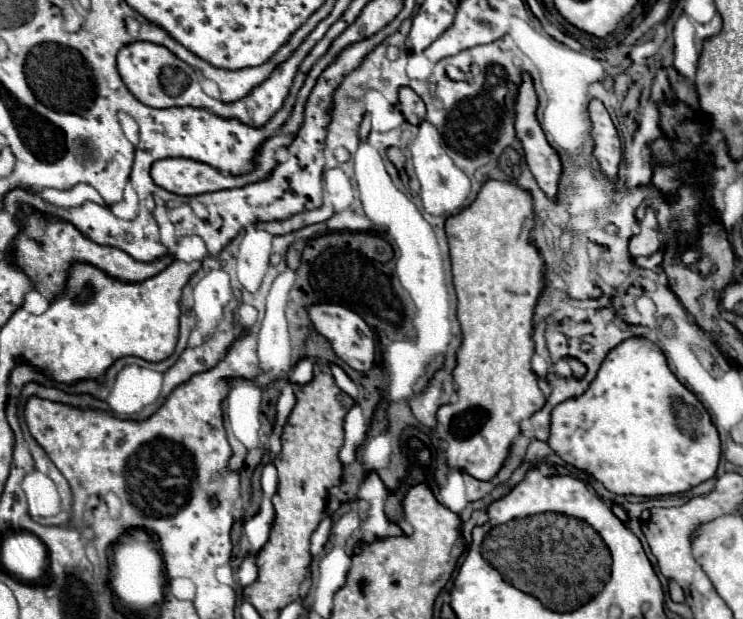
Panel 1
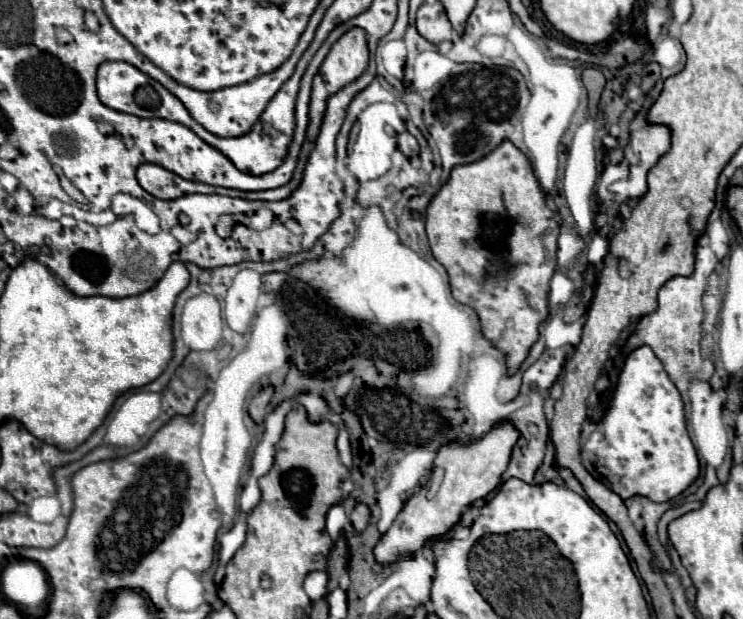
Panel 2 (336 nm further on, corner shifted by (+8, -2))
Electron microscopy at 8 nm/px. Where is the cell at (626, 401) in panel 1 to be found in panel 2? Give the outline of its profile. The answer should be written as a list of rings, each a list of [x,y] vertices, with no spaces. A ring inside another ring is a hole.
[[[649,346],[627,356],[599,430],[581,442],[581,460],[623,500],[645,496],[651,502],[669,502],[697,480],[699,458],[685,428],[681,396]]]

